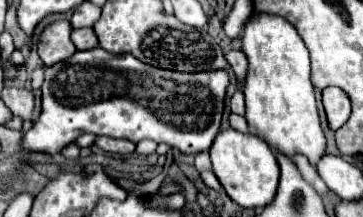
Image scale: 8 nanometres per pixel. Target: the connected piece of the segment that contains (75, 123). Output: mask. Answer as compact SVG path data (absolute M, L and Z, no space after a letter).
M102 47L76 51L66 61L46 67L46 79L42 83L42 113L22 139L22 151L26 153L60 153L62 147L72 143L82 133L106 135L114 139L128 139L138 143L142 139L152 139L156 143L166 143L180 149L184 155L196 155L208 151L214 137L220 131L220 119L224 111L224 91L230 83L226 69L200 71L200 73L180 73L150 67L138 61L130 53L108 53Z

